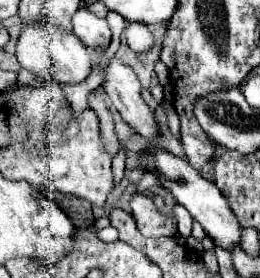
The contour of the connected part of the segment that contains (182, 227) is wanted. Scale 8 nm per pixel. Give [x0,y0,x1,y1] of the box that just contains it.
[175,205,193,245]

